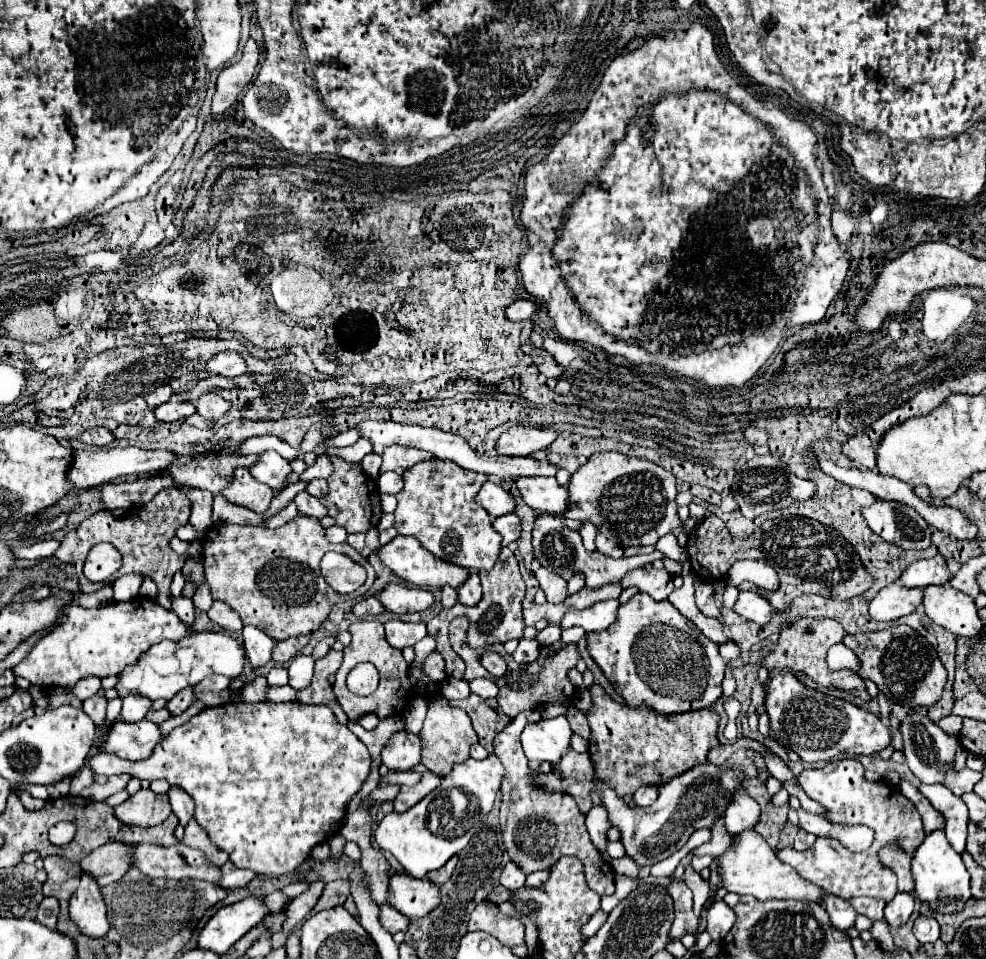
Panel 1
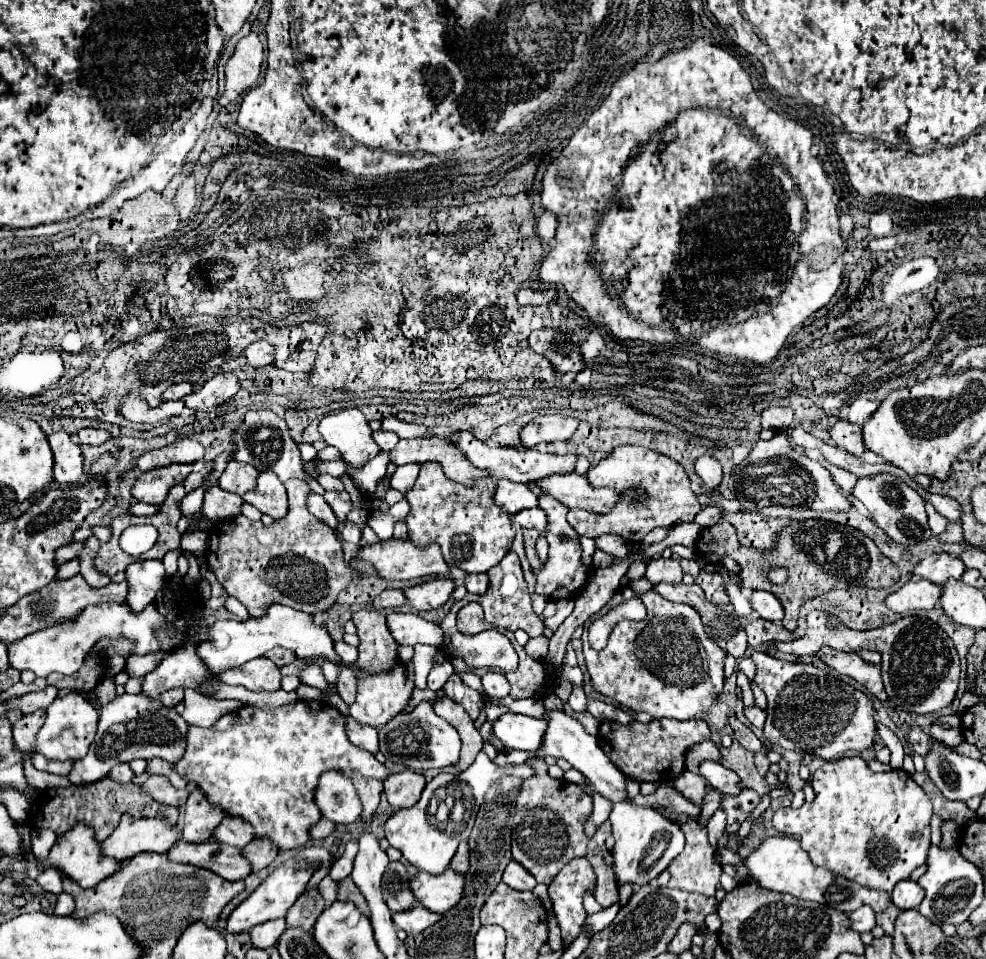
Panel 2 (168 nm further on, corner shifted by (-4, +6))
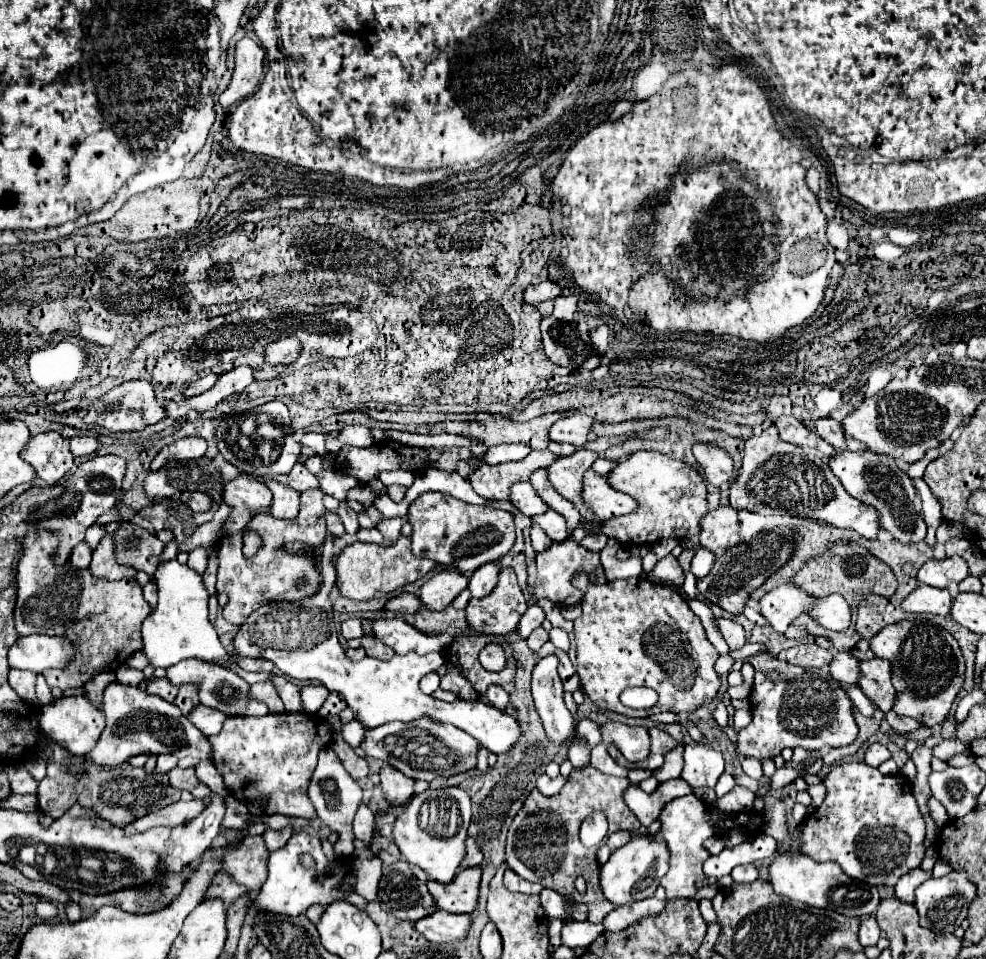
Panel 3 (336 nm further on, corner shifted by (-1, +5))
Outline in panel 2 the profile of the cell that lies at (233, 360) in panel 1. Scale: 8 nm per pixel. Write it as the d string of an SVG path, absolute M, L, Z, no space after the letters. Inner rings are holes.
M256 341L256 343L250 343L240 355L252 367L266 367L272 363L272 351L274 349L272 345L268 345L268 341Z

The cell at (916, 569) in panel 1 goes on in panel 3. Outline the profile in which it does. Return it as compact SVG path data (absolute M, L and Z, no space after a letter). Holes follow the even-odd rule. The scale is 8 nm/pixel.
M961 556L945 558L945 560L929 560L919 568L917 574L921 584L947 588L949 584L959 584L967 578L967 564Z

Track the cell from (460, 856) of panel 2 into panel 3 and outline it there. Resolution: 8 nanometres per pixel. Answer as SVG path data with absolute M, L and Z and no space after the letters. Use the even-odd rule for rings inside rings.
M467 838L467 856L461 862L461 868L471 868L471 866L479 866L483 860L483 852L477 846L477 842L473 838Z

